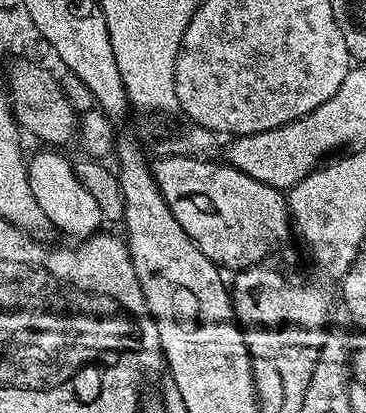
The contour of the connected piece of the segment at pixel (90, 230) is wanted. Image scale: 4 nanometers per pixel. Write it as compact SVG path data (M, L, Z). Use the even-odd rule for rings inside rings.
M39 148L35 155L26 159L27 179L29 189L33 192L33 197L37 199L37 204L41 204L41 212L49 216L52 227L63 234L68 234L68 239L82 240L90 238L92 234L100 233L104 225L101 216L101 207L95 203L93 196L81 185L81 180L77 180L75 167L72 159L67 159L66 153L55 148Z

